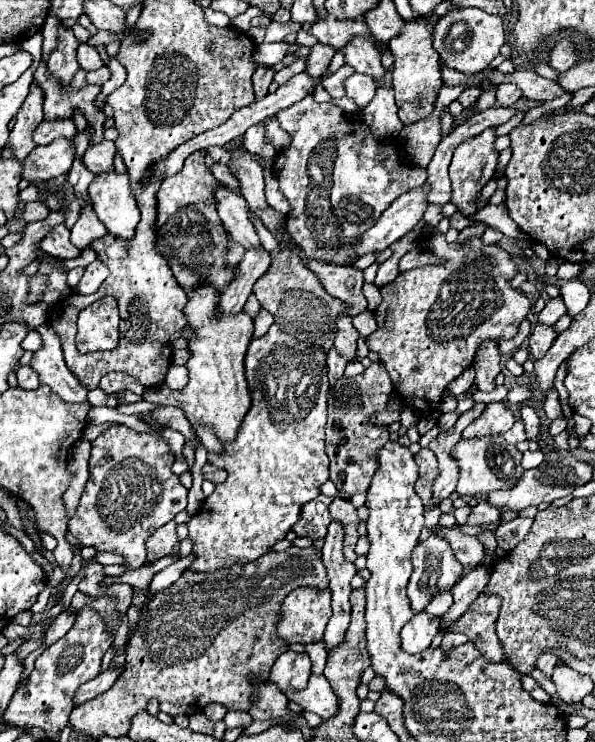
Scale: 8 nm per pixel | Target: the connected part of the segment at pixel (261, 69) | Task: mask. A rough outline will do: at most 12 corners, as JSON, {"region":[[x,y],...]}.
{"region":[[257,66],[253,74],[253,88],[257,100],[267,96],[273,82],[273,68]]}

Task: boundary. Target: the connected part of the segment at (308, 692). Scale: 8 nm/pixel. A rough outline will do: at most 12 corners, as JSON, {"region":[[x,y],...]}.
{"region":[[311,674],[299,692],[287,688],[289,702],[305,712],[331,718],[339,708],[321,674]]}

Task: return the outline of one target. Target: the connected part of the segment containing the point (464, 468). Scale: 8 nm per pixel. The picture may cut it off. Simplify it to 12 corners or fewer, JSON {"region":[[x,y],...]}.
{"region":[[503,436],[459,440],[457,492],[511,488],[523,474],[521,452]]}

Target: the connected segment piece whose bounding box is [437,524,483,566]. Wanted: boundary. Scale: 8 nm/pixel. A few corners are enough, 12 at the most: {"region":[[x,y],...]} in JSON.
{"region":[[459,526],[437,532],[461,564],[479,566],[483,544]]}

